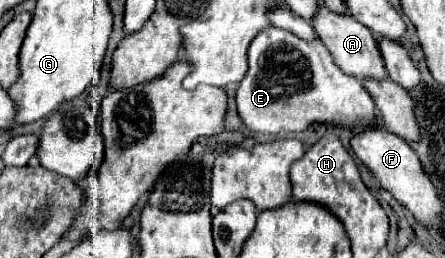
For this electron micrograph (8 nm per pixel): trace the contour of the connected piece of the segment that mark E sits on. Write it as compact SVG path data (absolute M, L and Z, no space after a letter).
M274 26L260 32L248 48L248 72L236 90L236 104L254 134L300 132L312 122L330 122L348 130L378 128L376 104L362 80L344 74L320 40L304 42Z

